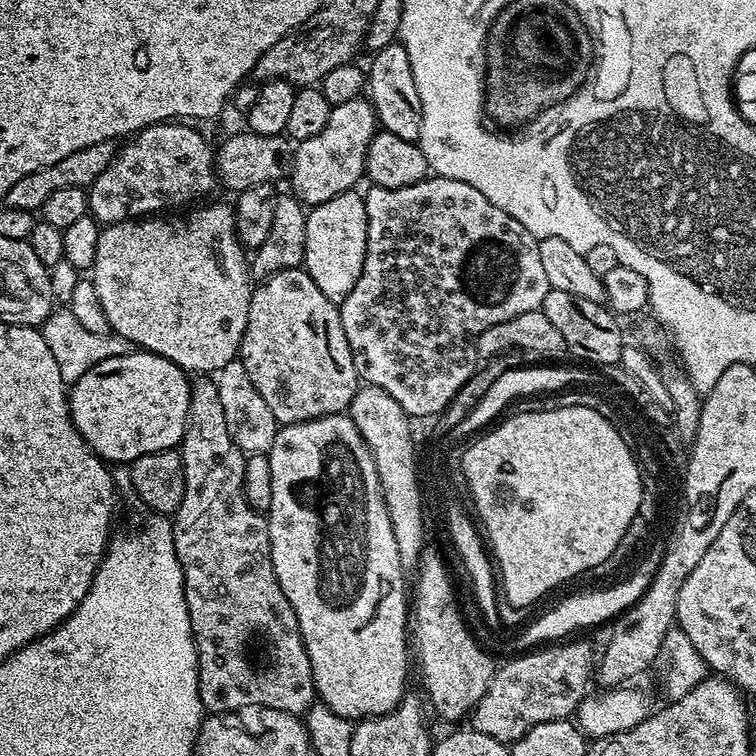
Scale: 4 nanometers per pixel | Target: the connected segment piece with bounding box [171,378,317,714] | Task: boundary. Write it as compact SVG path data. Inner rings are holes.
M200 378L195 381L190 390L190 410L188 411L188 421L184 431L184 439L180 441L178 449L184 467L184 493L182 502L178 510L171 517L172 533L174 534L174 550L178 554L178 562L182 566L184 575L184 593L186 594L186 610L190 614L190 626L192 627L192 637L196 643L196 657L200 663L200 673L198 674L198 690L204 703L205 709L209 713L218 712L240 712L247 710L250 706L262 706L263 708L273 708L293 714L304 714L304 711L311 706L312 700L317 699L314 678L310 670L310 658L306 654L306 646L300 637L298 630L298 618L286 598L282 594L282 586L278 586L278 580L274 574L274 566L270 562L270 534L268 533L268 521L255 508L250 506L250 502L244 493L244 461L246 453L241 450L230 438L230 430L226 430L226 414L222 411L222 401L218 394L218 386L211 379Z

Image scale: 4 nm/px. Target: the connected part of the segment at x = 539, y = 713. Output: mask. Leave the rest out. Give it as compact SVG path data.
M580 638L527 651L501 667L499 665L486 694L470 714L473 731L513 744L542 722L569 719L587 695L586 686L590 672L594 670L591 644L576 639Z

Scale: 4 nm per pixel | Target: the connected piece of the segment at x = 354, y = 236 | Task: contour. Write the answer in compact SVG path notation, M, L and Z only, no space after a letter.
M359 191L340 192L321 204L311 205L307 209L306 218L306 248L304 250L304 271L314 278L314 286L326 294L326 298L340 302L354 289L358 276L362 274L363 260L367 248L367 216L364 197Z

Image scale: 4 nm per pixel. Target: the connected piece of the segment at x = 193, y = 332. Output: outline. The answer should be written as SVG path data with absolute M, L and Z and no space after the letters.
M207 204L188 210L193 212L153 214L101 227L98 254L94 254L90 269L109 329L136 342L140 350L158 354L189 374L214 374L226 362L237 359L254 287L246 249L235 230L233 205Z

